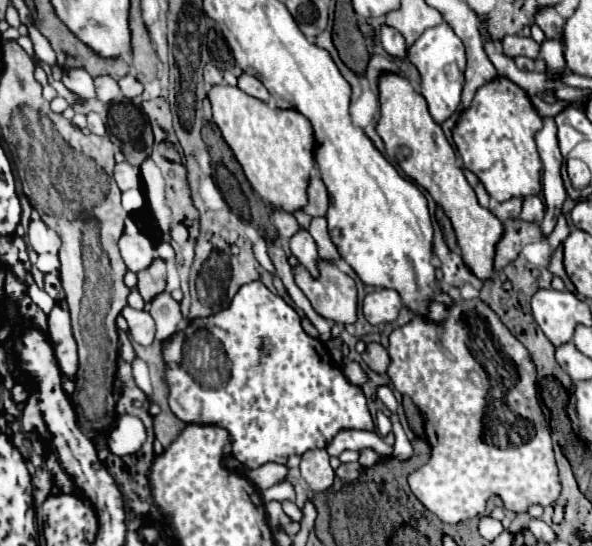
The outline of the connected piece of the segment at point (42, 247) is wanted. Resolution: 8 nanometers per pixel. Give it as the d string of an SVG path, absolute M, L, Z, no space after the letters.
M41 219L31 221L29 231L27 231L27 239L37 253L53 253L55 255L61 245L59 235L53 229L49 229Z

